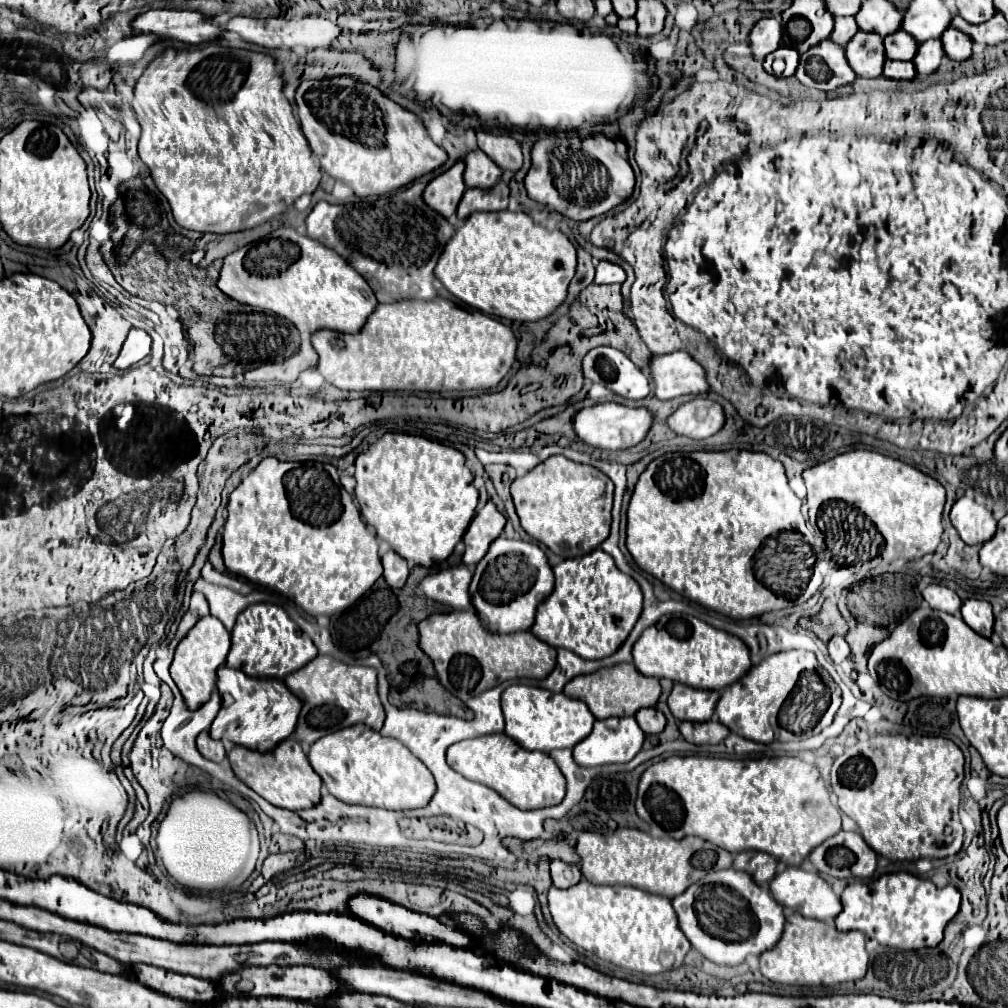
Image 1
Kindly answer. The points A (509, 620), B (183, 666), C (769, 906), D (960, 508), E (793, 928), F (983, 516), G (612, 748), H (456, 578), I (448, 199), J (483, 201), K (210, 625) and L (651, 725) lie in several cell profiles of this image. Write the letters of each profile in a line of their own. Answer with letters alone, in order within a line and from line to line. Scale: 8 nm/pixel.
A
B K
C
D F
E
G
H
I
J
L

